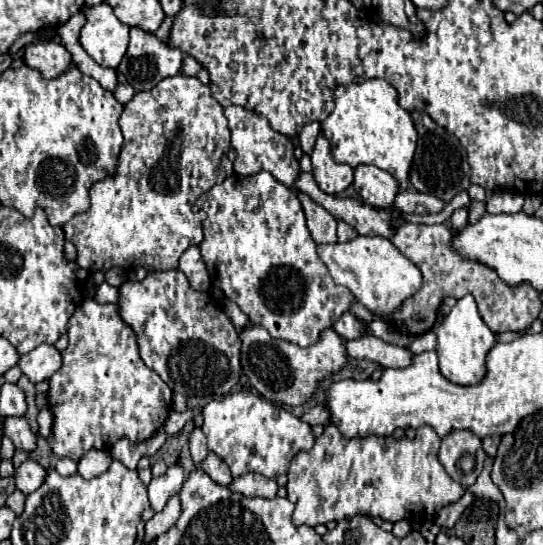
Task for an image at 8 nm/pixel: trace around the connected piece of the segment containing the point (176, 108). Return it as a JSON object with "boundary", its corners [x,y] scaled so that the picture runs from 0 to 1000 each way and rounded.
{"boundary":[[[320,138],[298,145],[276,167],[250,171],[221,211],[221,237],[228,266],[217,288],[214,321],[169,339],[166,383],[129,402],[118,413],[118,431],[144,461],[140,483],[158,497],[195,497],[195,490],[269,490],[273,497],[324,494],[331,468],[350,446],[372,446],[372,391],[357,391],[354,376],[372,354],[427,321],[427,299],[416,288],[424,273],[424,240],[413,200],[387,174],[383,156],[372,156],[365,141]]]}

